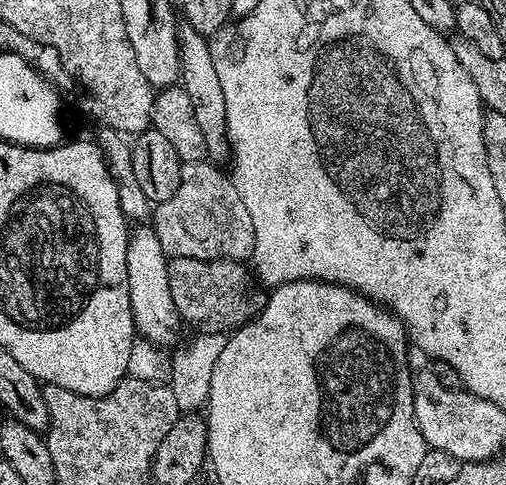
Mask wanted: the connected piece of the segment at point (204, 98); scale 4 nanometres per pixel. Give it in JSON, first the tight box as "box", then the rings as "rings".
{"box":[177,23,232,166],"rings":[[[186,23],[179,25],[177,38],[181,60],[179,83],[186,94],[190,94],[190,103],[194,105],[194,115],[202,129],[202,138],[206,138],[207,159],[217,166],[227,165],[232,155],[232,143],[228,141],[226,97],[222,95],[222,82],[218,82],[218,70],[214,70],[209,41]]]}

